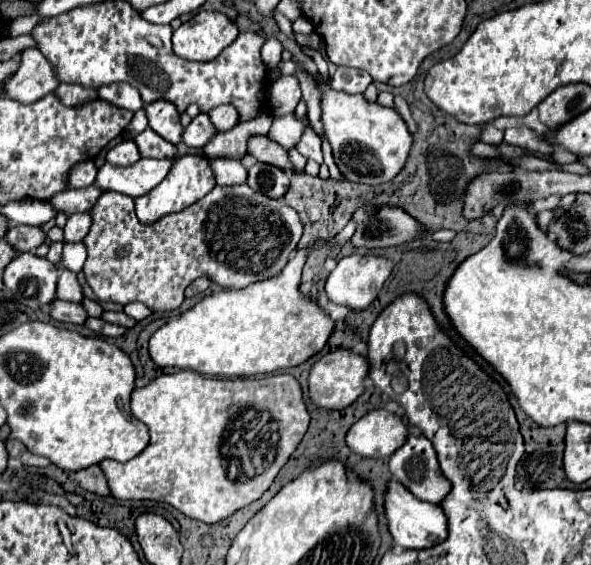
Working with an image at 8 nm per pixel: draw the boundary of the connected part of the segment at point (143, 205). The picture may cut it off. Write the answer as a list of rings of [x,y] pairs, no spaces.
[[[188,154],[175,158],[167,178],[161,184],[157,184],[153,190],[149,190],[149,194],[143,194],[143,196],[135,198],[137,216],[139,216],[141,222],[151,224],[151,222],[159,220],[161,216],[169,214],[169,212],[179,212],[179,210],[191,206],[193,202],[203,198],[207,192],[211,192],[213,186],[215,186],[213,172],[211,172],[211,168],[209,168],[209,164],[204,157]]]

